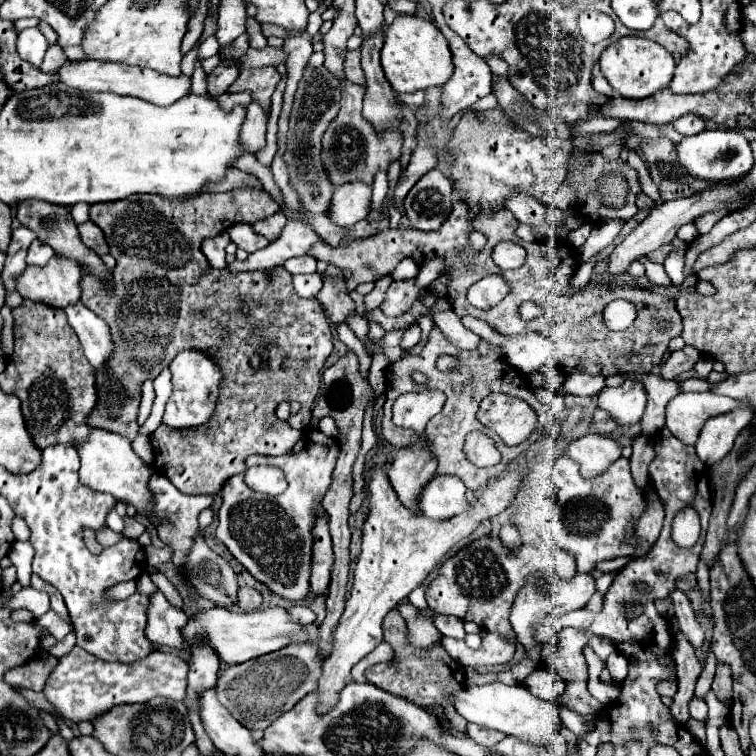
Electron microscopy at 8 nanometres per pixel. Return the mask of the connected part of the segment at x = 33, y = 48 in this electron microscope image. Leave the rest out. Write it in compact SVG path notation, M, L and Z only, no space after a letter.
M36 27L34 29L24 29L24 31L18 33L16 49L18 49L18 55L24 61L38 67L42 63L42 59L44 59L46 49L48 49L48 41Z

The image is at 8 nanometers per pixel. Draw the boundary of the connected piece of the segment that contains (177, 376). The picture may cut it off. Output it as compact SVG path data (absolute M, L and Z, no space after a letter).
M188 349L176 355L176 359L170 363L170 371L172 371L172 395L166 403L162 423L174 429L204 425L214 413L214 403L218 399L218 389L220 389L222 373L216 361L212 361L204 351Z

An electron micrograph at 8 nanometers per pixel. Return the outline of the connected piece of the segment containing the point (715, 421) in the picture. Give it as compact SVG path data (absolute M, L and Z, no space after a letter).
M748 401L740 403L742 403L740 409L706 421L696 443L696 453L704 465L712 467L714 463L722 461L722 457L726 457L726 453L732 449L738 433L750 423L754 415L750 411L750 403Z

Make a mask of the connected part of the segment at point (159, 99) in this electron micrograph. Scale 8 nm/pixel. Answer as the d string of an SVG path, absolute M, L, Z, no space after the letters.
M66 61L64 67L58 71L58 75L62 83L80 91L114 91L118 95L140 97L154 105L170 105L178 101L180 97L190 93L190 85L192 85L190 77L186 75L170 77L154 69L130 67L130 65L120 65L120 63L102 63L102 61Z

